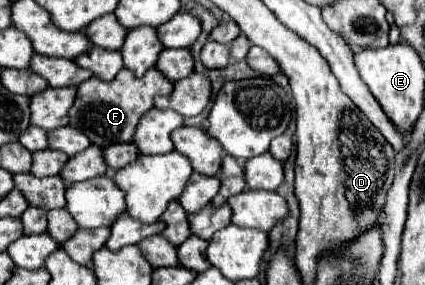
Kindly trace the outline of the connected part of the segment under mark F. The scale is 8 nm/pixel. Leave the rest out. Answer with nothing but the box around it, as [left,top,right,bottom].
[70,68,174,148]

